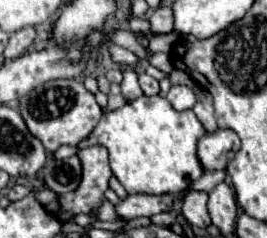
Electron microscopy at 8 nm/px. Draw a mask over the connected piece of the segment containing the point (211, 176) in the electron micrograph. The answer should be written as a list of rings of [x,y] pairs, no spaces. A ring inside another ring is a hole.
[[[218,171],[218,173],[204,173],[198,181],[194,181],[188,191],[204,191],[210,193],[218,183],[222,183],[226,177],[226,171]]]

